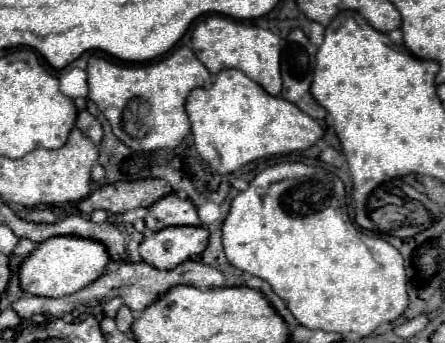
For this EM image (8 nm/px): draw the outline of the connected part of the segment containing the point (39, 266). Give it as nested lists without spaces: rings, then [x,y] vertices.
[[[52,236],[38,244],[38,248],[22,262],[18,278],[20,288],[28,294],[36,296],[66,296],[80,288],[84,288],[88,282],[96,280],[108,266],[110,254],[106,252],[106,246],[96,240],[86,238],[72,238],[72,236]]]

